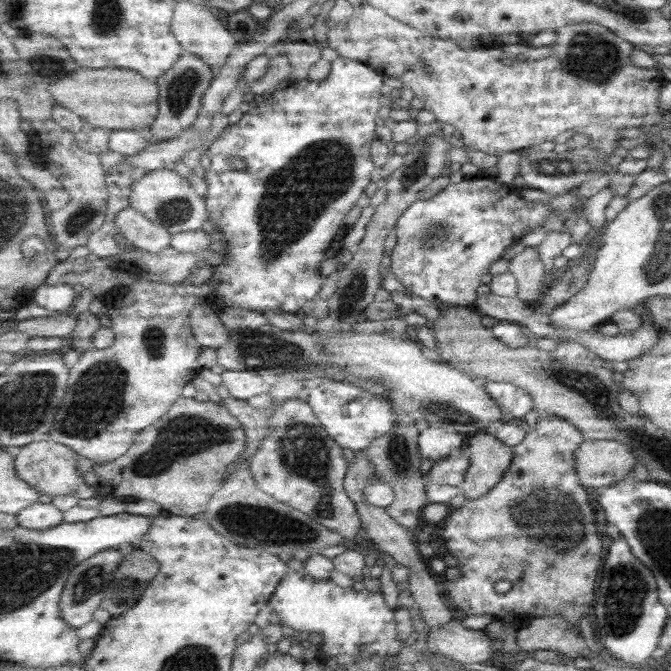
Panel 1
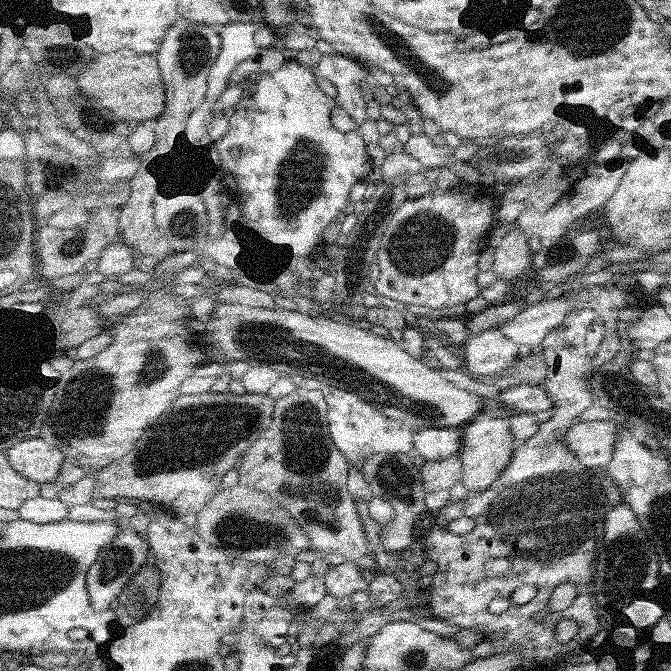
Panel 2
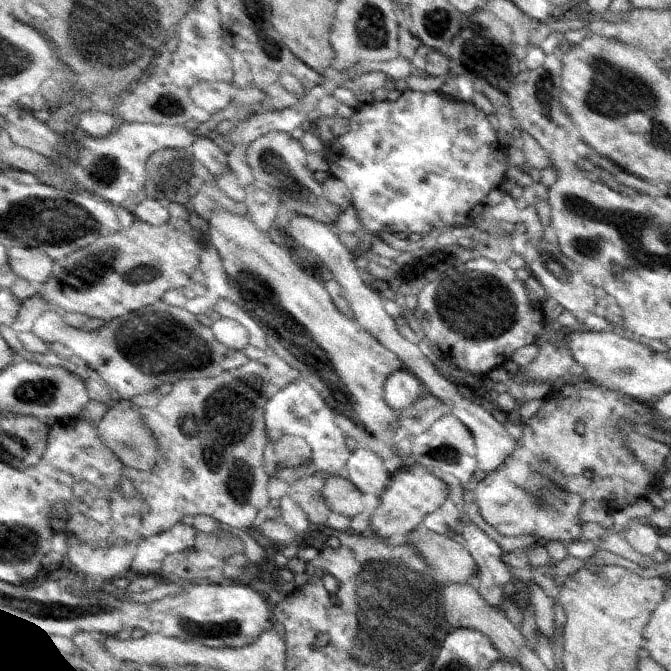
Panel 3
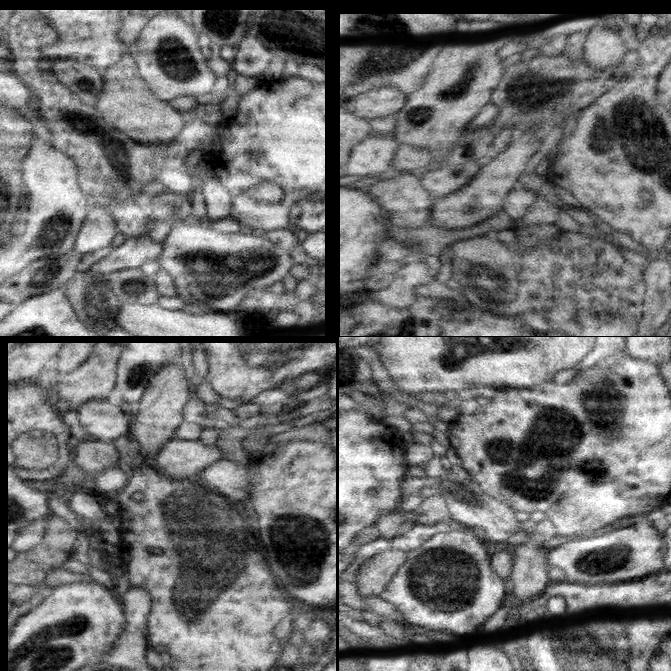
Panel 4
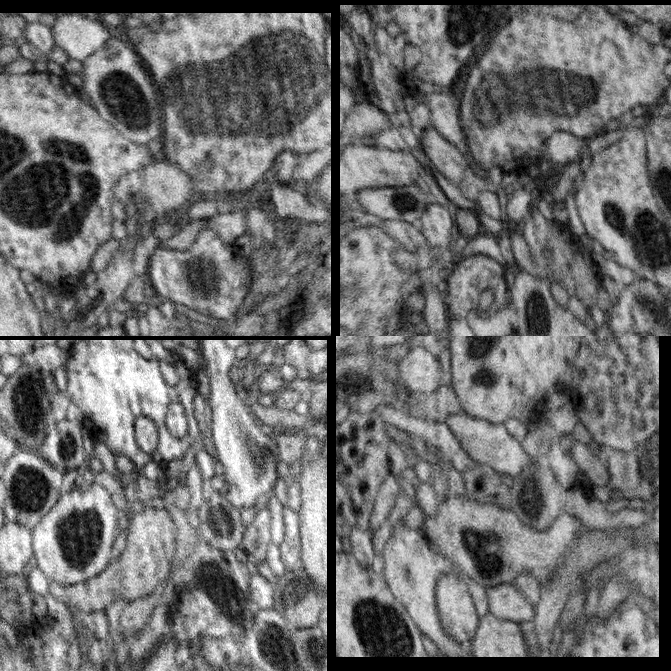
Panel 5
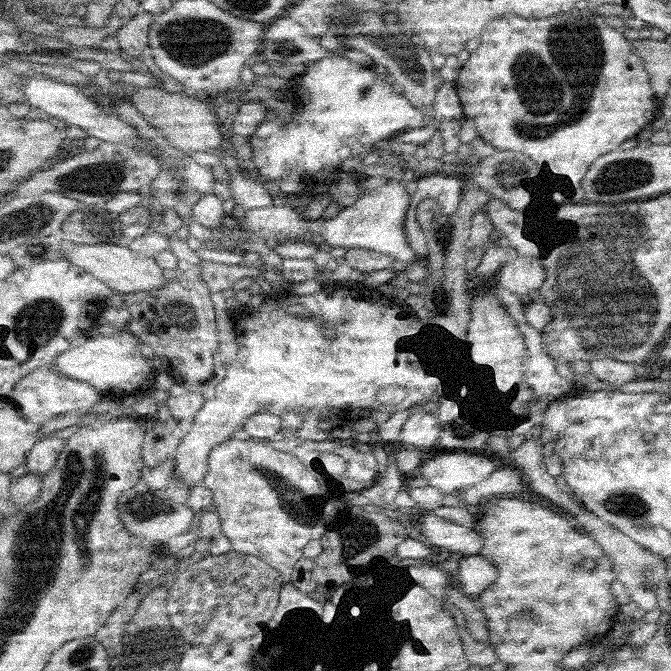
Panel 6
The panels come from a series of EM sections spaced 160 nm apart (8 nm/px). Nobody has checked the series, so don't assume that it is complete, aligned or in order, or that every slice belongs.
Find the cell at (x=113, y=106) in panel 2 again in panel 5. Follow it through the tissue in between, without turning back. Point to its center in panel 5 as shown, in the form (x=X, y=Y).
(x=144, y=566)

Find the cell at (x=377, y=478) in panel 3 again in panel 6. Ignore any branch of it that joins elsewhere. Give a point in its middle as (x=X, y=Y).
(x=422, y=431)

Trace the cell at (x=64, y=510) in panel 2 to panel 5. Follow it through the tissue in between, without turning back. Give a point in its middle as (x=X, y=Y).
(x=505, y=600)

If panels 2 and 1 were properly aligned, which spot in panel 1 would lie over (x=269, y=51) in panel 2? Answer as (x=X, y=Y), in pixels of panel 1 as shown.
(x=274, y=69)

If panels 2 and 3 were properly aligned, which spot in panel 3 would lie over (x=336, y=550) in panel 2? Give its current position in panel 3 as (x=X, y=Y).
(x=227, y=510)

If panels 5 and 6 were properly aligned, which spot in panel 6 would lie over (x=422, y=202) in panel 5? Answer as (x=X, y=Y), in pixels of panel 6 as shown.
(x=453, y=425)

